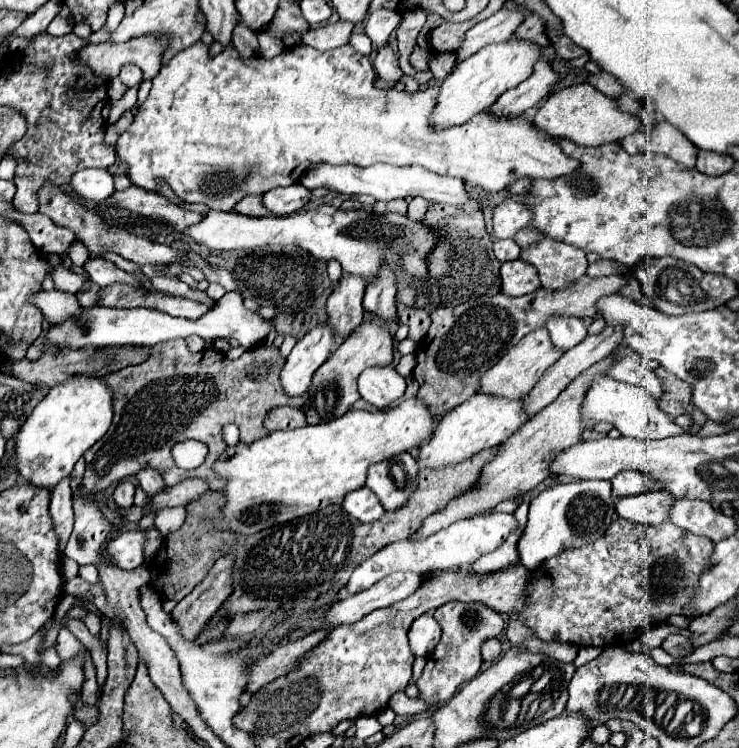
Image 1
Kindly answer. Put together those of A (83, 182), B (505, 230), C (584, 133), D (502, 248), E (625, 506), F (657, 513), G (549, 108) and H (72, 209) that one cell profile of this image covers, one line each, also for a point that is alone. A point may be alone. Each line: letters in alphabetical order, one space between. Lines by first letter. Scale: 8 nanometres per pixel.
A
B
C G
D
E F
H

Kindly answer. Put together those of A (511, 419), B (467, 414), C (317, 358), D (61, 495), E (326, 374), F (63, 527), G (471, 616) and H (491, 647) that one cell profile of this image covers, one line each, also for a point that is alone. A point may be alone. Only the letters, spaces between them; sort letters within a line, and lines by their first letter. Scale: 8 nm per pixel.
A B
C
D F
E
G
H

